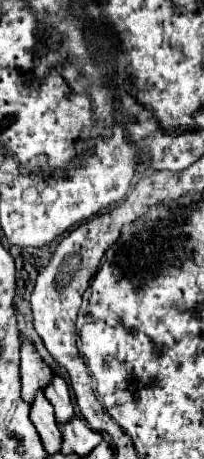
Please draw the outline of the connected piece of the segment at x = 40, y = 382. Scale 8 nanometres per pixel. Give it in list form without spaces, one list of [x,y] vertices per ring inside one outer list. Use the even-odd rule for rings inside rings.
[[[31,343],[21,345],[21,397],[25,403],[33,403],[35,395],[43,391],[53,379],[53,371],[43,363],[39,353]]]

